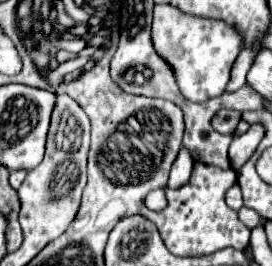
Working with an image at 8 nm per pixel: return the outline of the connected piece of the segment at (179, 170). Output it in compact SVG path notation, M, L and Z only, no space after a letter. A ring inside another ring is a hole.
M182 148L178 158L176 158L176 162L174 162L174 166L172 166L172 170L170 170L168 186L170 188L180 188L182 184L186 184L191 177L193 166L194 162L192 162L188 150Z

